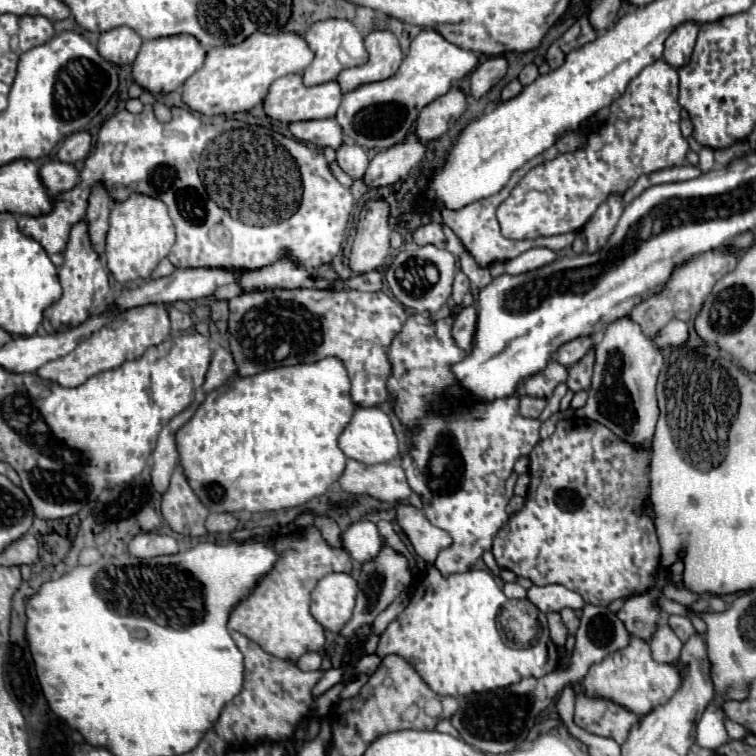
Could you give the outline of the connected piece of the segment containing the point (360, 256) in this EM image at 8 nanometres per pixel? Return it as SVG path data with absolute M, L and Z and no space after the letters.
M384 200L368 202L362 208L356 238L350 254L350 270L354 274L366 274L384 264L390 252L390 228L388 228L390 208Z

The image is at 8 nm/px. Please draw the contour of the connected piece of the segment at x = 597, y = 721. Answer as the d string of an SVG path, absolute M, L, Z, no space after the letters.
M578 692L576 696L574 722L592 734L606 736L622 744L636 720L636 714L614 702L586 698L582 692Z

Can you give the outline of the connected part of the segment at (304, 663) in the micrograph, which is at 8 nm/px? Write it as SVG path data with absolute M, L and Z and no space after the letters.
M308 652L308 654L304 654L304 656L298 660L298 666L300 666L300 668L308 668L308 670L320 668L320 654L318 654L318 652Z

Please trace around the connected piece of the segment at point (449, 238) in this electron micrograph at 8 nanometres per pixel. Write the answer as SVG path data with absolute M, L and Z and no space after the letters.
M441 224L444 234L446 236L446 248L450 251L454 256L459 257L462 253L465 252L465 248L458 239L458 237L452 232L448 226L445 224Z

